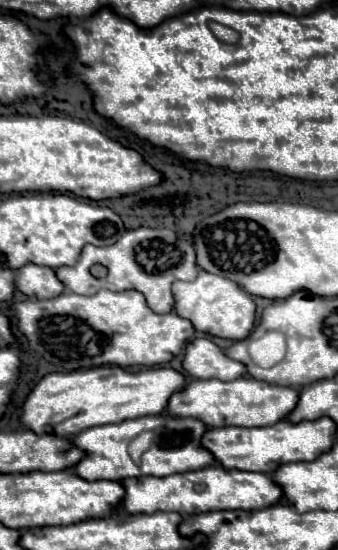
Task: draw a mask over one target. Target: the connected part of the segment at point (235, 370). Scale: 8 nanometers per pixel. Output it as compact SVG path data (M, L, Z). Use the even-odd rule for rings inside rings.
M195 338L185 346L183 370L191 378L217 378L217 380L235 380L245 374L245 366L227 358L219 346L207 338Z

